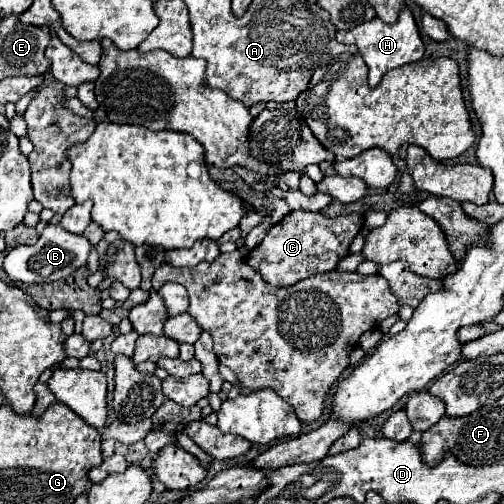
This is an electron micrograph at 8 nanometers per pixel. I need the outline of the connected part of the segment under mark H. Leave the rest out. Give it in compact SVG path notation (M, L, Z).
M404 7L398 15L398 23L382 23L378 17L354 27L352 31L338 31L336 41L340 43L354 43L358 47L358 53L362 55L362 59L368 65L368 85L376 87L380 83L380 77L394 69L394 67L402 67L406 63L414 63L420 61L424 55L424 43L420 39L418 27L414 23L414 17L410 13L408 7Z

